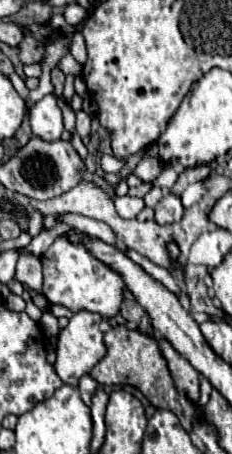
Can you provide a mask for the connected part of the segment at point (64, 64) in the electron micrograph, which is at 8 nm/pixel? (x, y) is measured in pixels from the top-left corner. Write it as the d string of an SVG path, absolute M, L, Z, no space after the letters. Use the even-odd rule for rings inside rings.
M67 53L61 61L59 61L59 65L57 65L65 75L79 75L81 73L81 63L77 63L75 59L73 59L73 55L71 53Z

